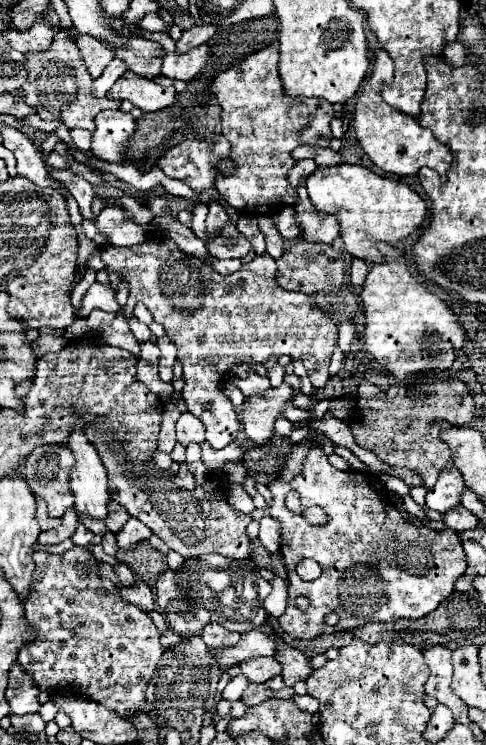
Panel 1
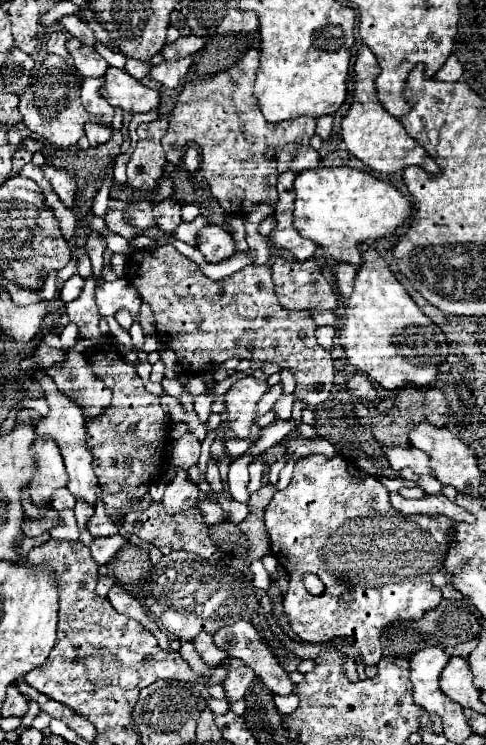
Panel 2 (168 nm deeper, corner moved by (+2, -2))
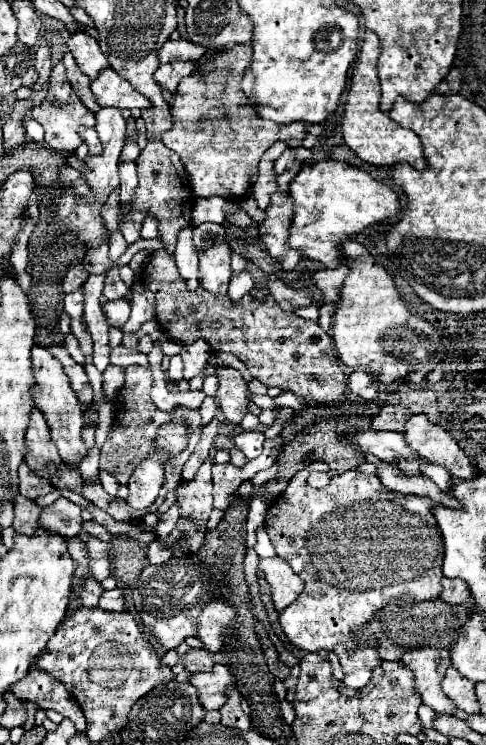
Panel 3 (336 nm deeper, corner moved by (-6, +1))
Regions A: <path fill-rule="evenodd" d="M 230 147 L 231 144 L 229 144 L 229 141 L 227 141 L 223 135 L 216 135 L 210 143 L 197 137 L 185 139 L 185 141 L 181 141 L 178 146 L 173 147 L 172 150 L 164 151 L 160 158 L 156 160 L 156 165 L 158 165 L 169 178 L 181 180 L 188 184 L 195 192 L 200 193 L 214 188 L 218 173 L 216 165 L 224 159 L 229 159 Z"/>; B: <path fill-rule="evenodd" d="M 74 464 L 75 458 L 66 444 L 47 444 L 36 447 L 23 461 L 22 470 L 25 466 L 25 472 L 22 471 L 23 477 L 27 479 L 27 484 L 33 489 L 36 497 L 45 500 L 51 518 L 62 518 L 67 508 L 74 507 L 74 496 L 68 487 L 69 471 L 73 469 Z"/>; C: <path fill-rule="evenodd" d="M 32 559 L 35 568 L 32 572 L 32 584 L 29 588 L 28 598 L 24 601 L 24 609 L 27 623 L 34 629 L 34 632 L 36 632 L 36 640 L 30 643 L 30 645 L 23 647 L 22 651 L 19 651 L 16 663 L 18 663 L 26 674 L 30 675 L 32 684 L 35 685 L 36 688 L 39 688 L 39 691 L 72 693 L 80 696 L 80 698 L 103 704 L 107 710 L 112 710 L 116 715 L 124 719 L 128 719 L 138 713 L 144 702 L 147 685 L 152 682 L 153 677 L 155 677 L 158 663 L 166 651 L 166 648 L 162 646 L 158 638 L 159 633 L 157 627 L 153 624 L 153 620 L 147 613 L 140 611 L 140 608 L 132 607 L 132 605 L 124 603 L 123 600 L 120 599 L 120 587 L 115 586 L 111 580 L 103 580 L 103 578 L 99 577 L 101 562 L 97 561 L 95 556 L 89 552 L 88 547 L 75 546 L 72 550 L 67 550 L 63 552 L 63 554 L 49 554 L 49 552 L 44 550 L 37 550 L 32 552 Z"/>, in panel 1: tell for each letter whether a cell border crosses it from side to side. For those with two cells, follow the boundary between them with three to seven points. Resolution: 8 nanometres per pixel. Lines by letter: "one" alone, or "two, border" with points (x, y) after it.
A: one
B: one
C: one

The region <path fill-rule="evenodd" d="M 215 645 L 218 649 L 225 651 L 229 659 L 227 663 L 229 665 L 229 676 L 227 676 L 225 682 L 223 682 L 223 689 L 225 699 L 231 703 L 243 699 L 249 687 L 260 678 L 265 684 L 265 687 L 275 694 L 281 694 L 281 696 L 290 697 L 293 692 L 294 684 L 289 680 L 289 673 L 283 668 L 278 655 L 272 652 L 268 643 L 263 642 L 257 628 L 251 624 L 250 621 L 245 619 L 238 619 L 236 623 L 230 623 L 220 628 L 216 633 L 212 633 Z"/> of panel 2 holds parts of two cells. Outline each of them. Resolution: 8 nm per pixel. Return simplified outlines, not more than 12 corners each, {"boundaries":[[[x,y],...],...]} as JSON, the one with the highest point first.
{"boundaries":[[[238,619],[212,633],[230,659],[290,697],[294,684],[257,628]],[[227,659],[229,676],[223,682],[225,699],[243,699],[259,678],[253,667]]]}

